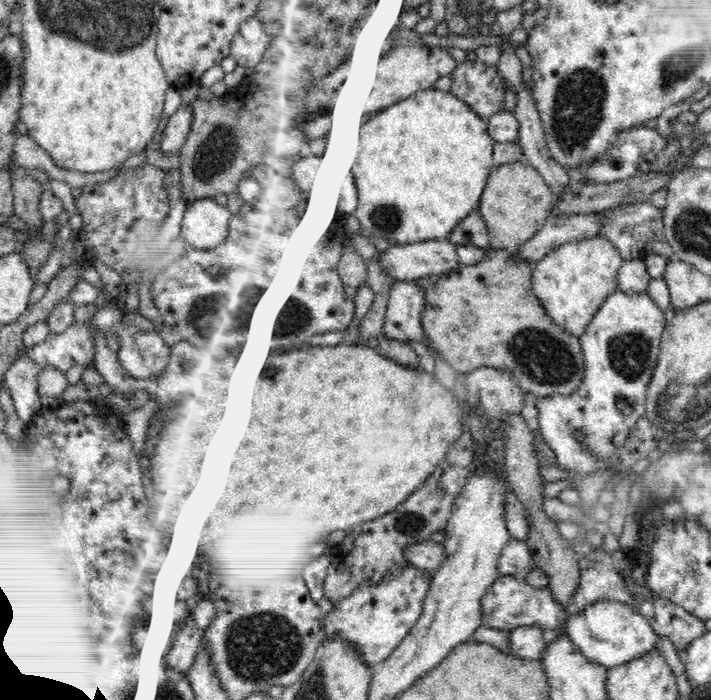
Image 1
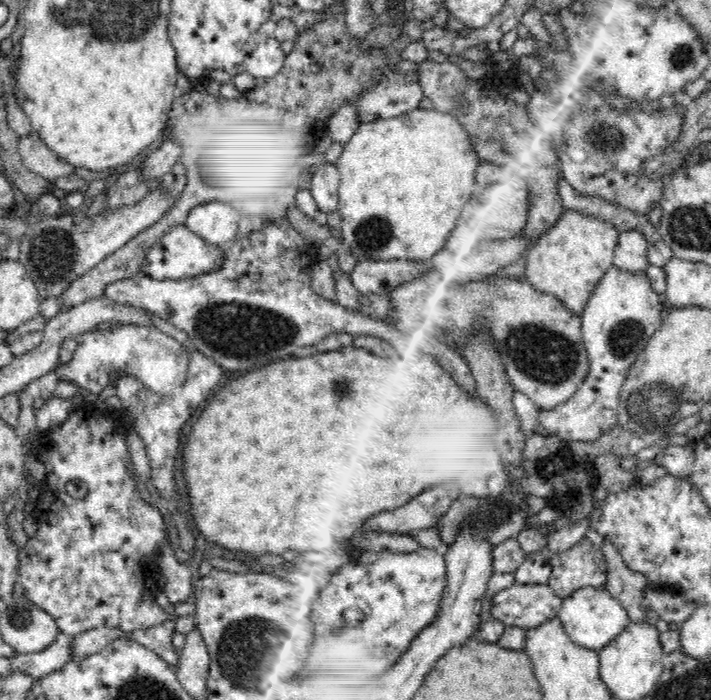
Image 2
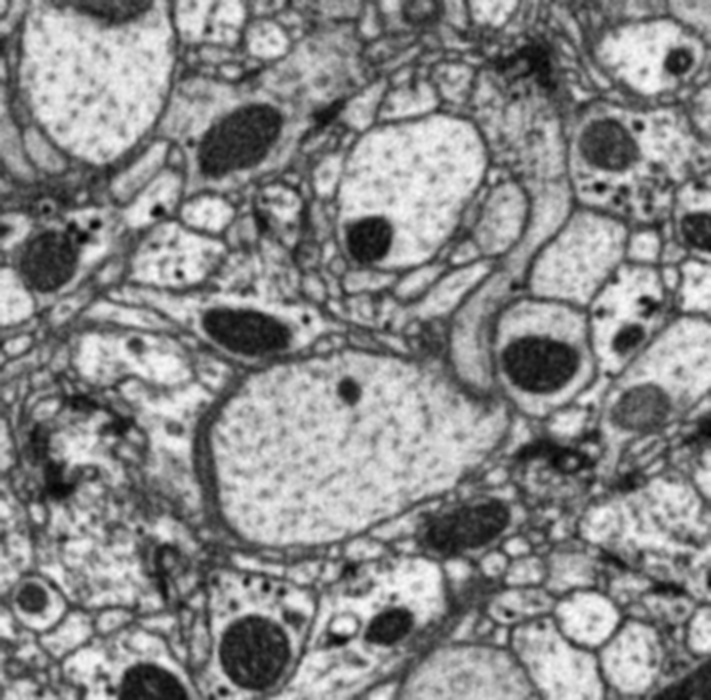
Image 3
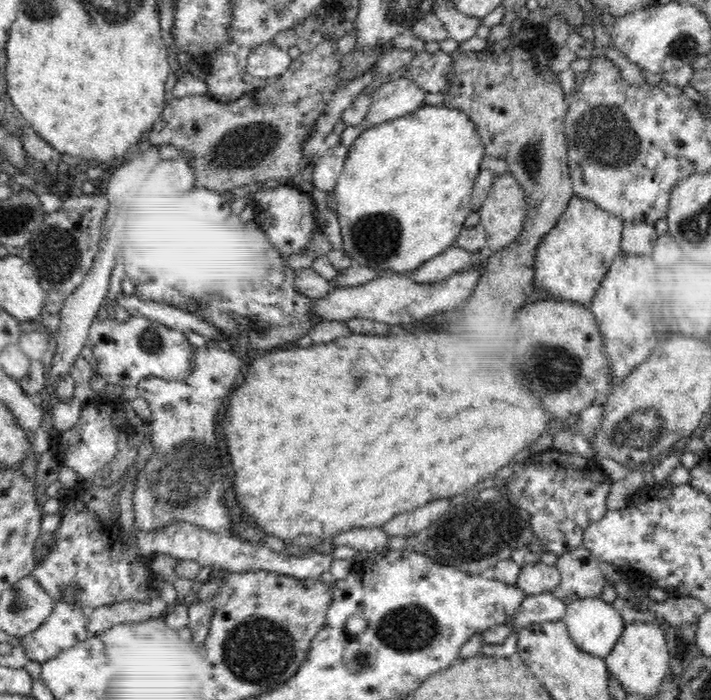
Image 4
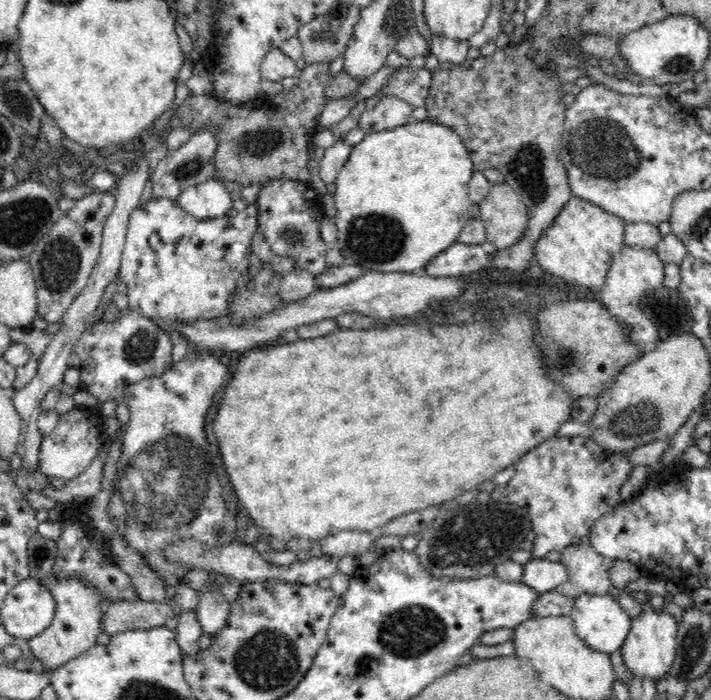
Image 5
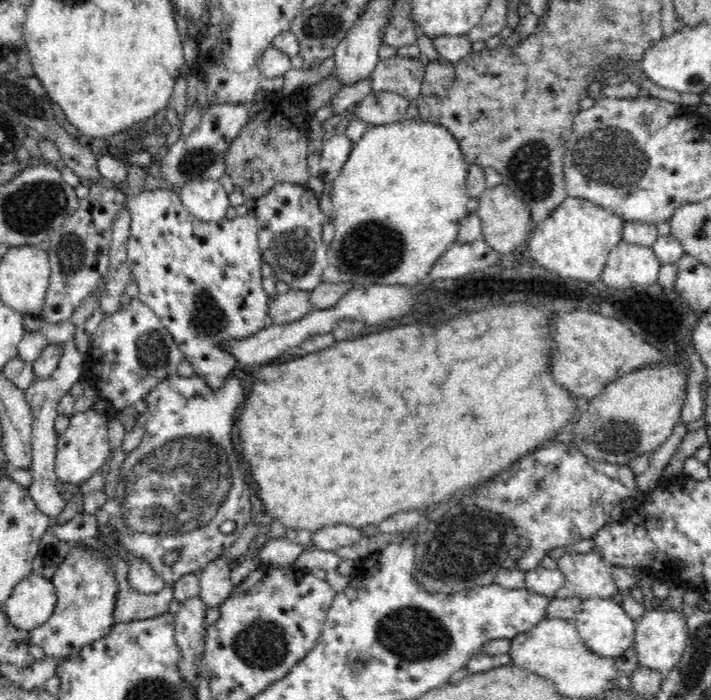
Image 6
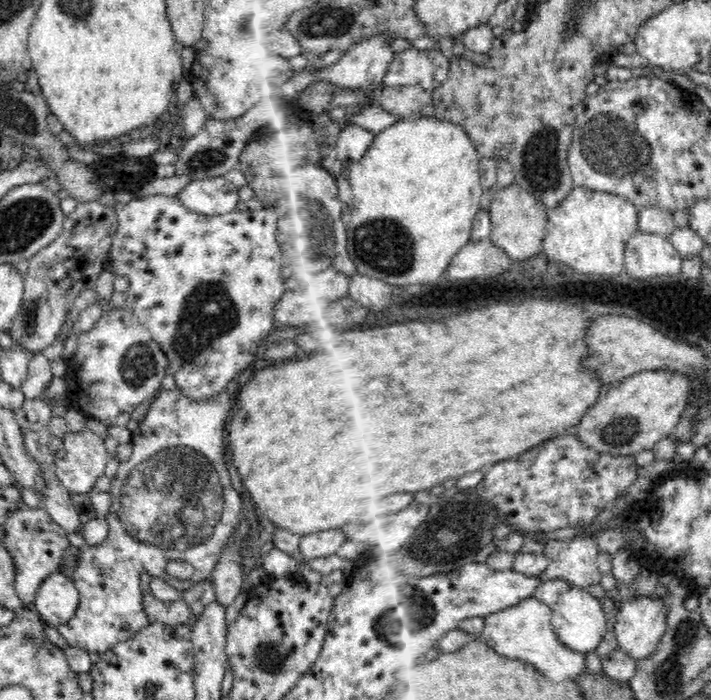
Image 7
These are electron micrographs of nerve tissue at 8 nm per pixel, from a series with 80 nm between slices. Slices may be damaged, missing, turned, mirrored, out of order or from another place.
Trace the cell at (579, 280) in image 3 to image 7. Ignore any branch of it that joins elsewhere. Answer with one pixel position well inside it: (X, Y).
(589, 230)

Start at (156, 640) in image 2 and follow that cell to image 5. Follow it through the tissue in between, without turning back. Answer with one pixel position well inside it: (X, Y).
(274, 635)

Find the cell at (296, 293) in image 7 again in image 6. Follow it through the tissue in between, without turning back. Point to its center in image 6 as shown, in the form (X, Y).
(287, 308)

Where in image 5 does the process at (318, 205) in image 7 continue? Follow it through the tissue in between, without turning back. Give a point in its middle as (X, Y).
(290, 214)

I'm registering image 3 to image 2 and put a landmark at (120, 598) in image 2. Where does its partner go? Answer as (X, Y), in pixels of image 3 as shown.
(127, 585)

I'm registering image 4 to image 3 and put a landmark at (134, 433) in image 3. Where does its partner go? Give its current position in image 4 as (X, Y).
(149, 432)

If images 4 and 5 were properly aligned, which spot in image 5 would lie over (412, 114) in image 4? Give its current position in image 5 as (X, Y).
(403, 124)

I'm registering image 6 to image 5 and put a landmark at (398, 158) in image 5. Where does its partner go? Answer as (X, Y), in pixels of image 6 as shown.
(392, 155)

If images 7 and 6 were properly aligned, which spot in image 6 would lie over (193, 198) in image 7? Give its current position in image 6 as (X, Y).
(190, 198)

